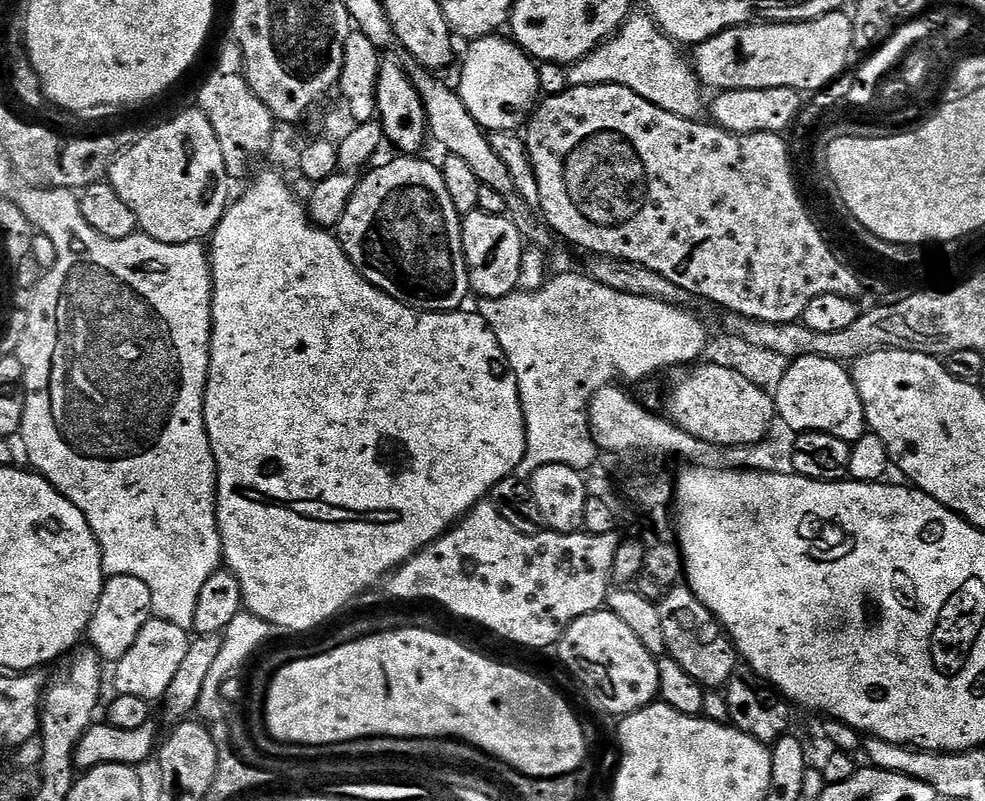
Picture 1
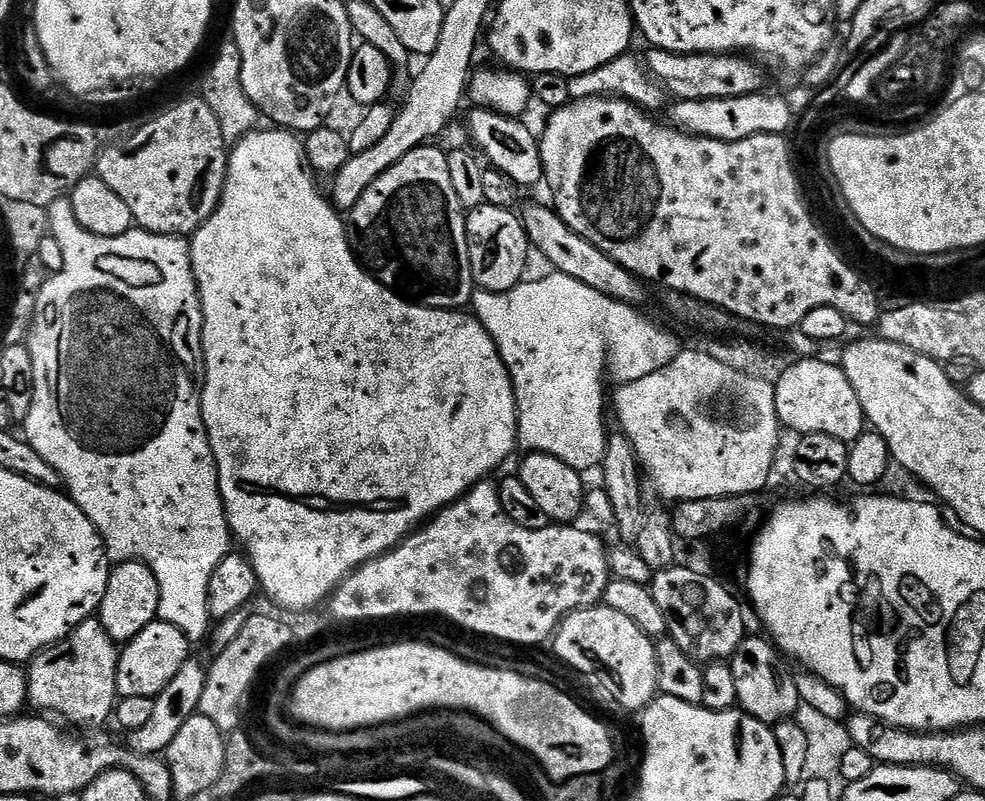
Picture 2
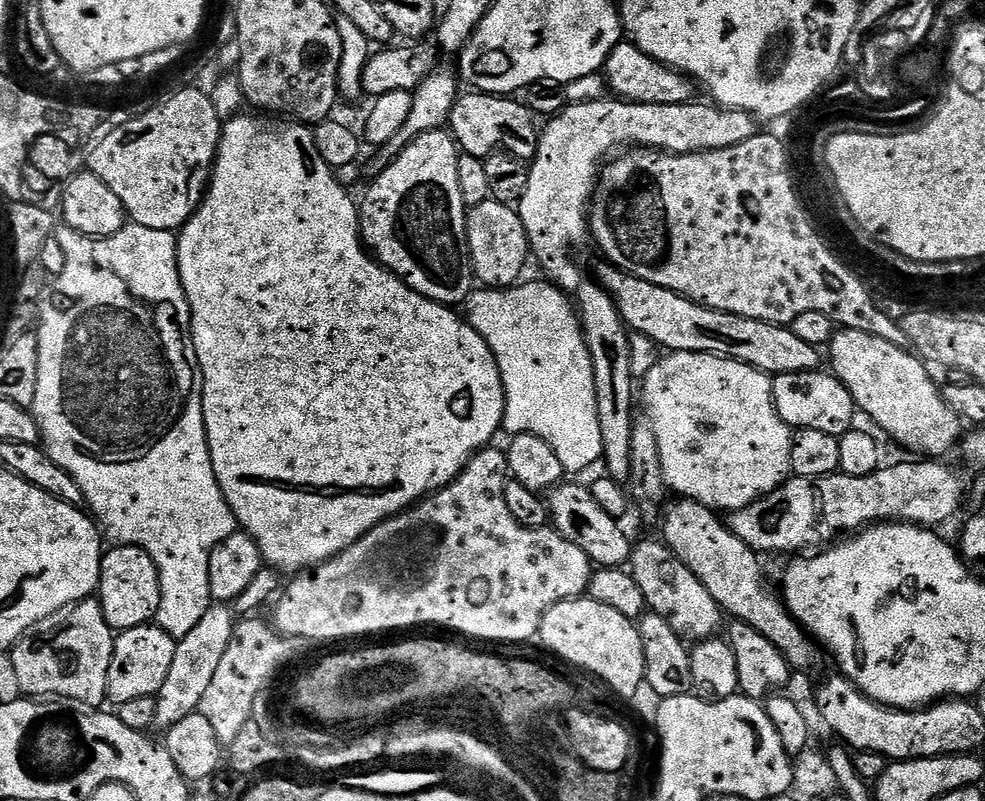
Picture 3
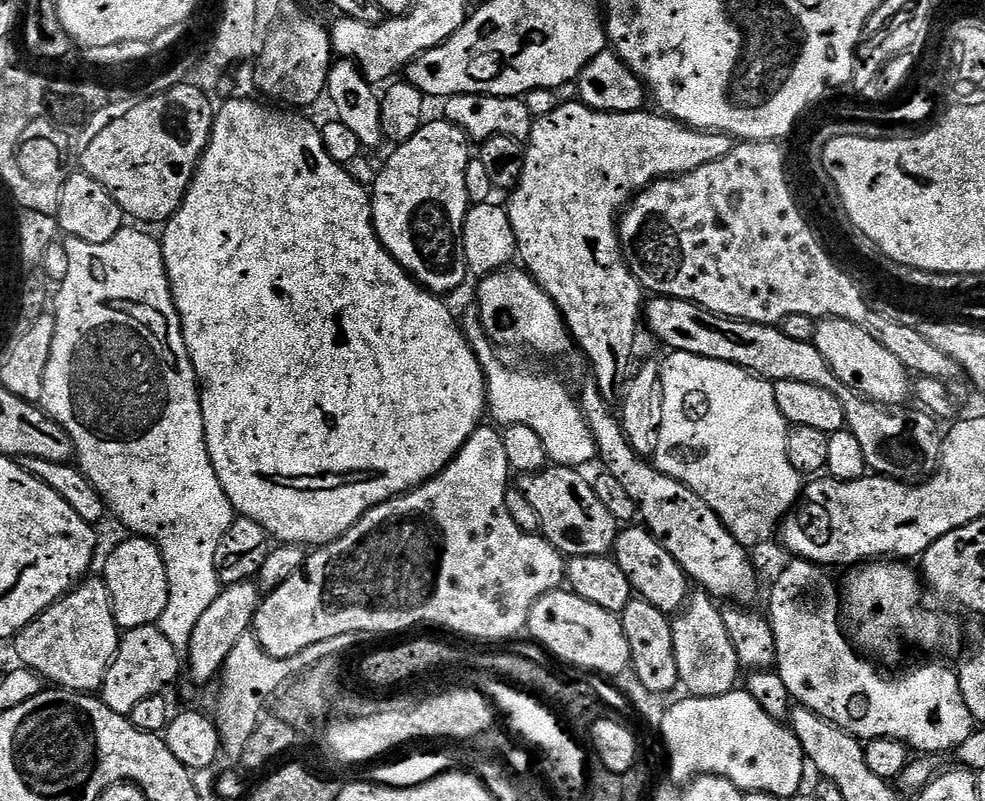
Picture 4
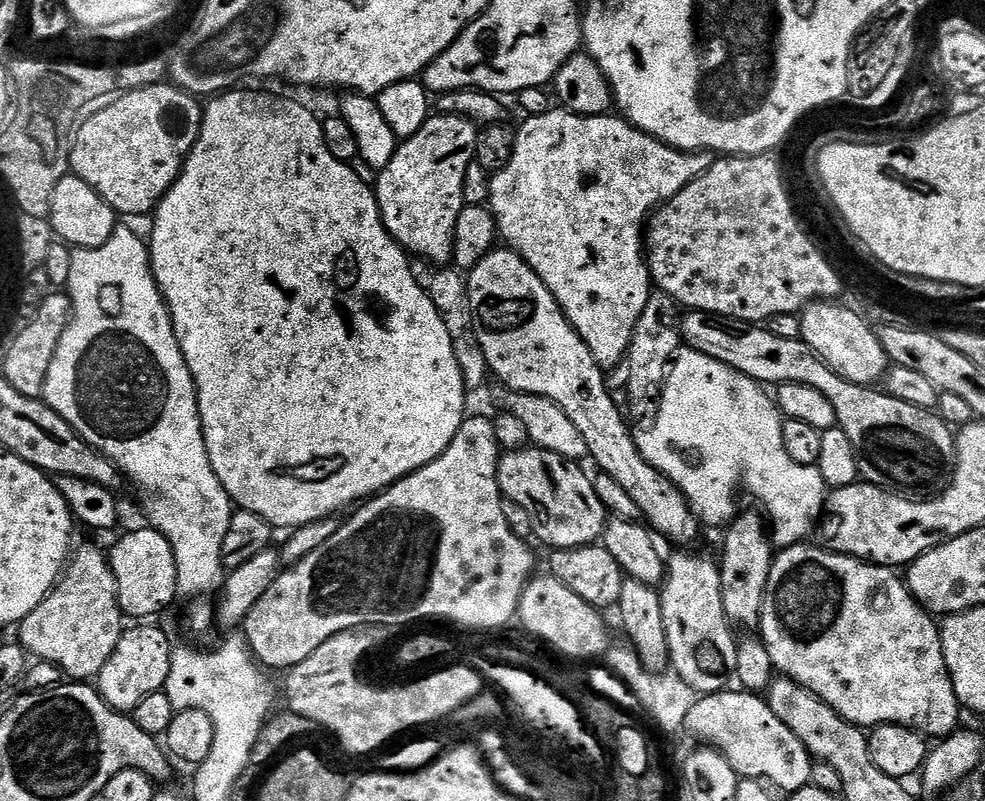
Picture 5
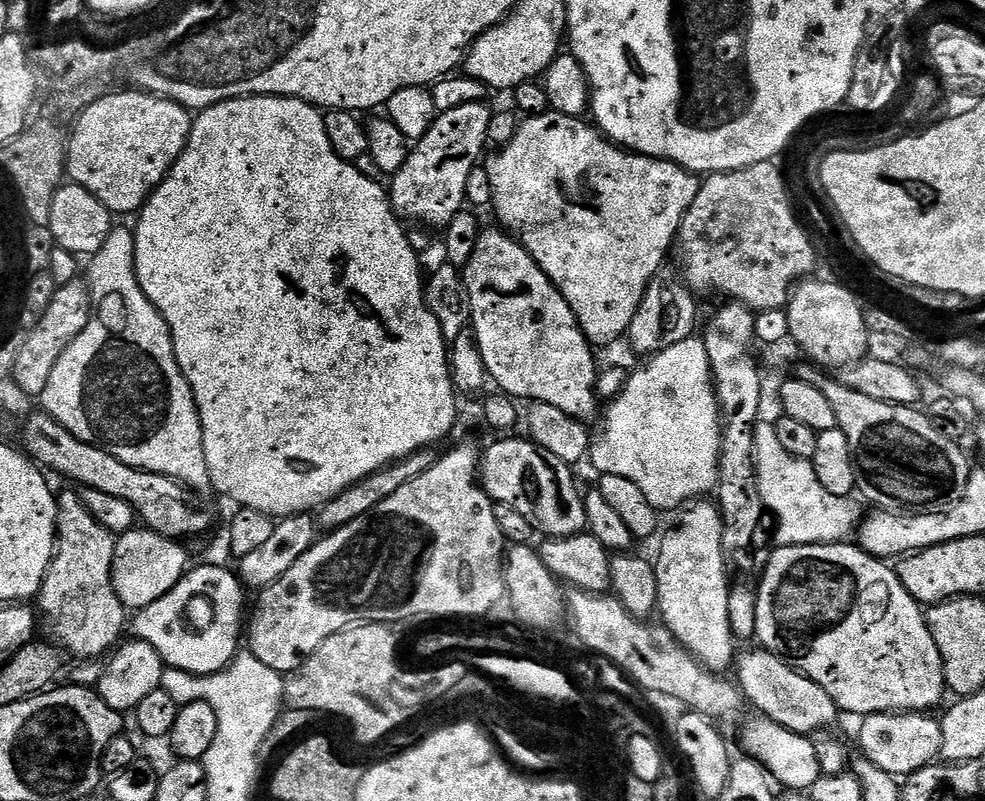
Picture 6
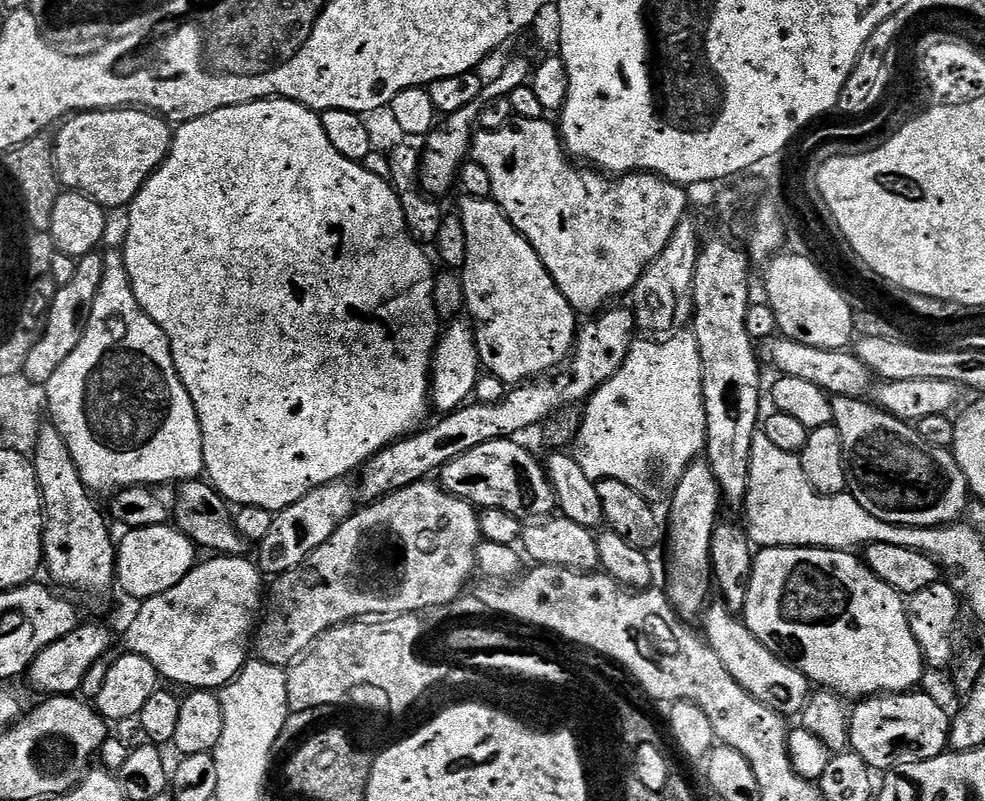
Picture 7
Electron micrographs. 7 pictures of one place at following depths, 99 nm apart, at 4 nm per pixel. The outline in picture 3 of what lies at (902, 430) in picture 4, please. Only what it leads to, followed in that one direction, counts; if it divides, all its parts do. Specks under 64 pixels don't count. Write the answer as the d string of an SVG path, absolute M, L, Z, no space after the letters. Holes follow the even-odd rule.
M611 262L603 263L597 266L594 273L596 283L616 303L616 309L625 325L635 335L653 340L657 349L668 352L709 352L754 366L759 372L766 372L773 378L782 374L814 372L821 367L821 349L798 338L798 334L794 334L791 327L767 324L754 318L742 318L729 312L707 308L687 300L677 292L654 286L654 282L631 276Z

